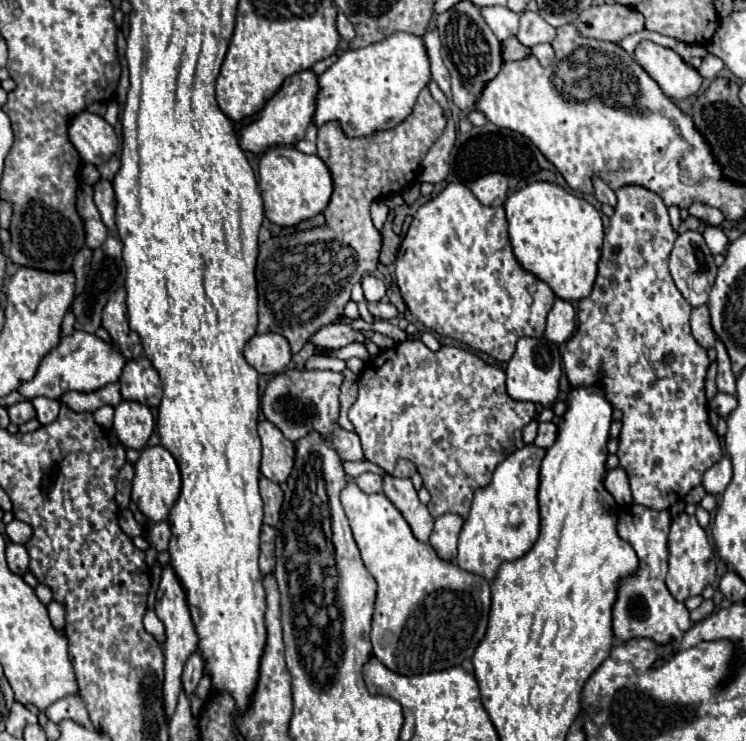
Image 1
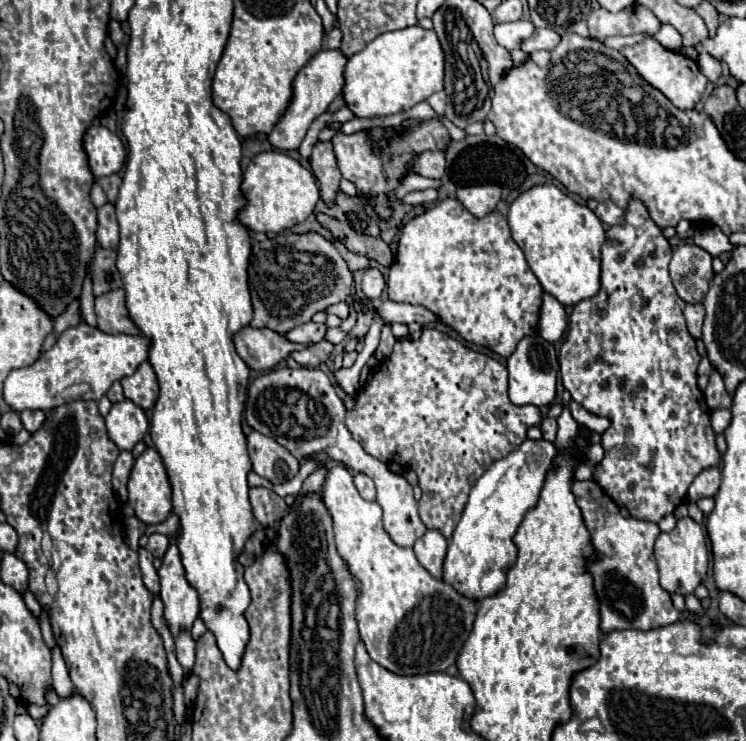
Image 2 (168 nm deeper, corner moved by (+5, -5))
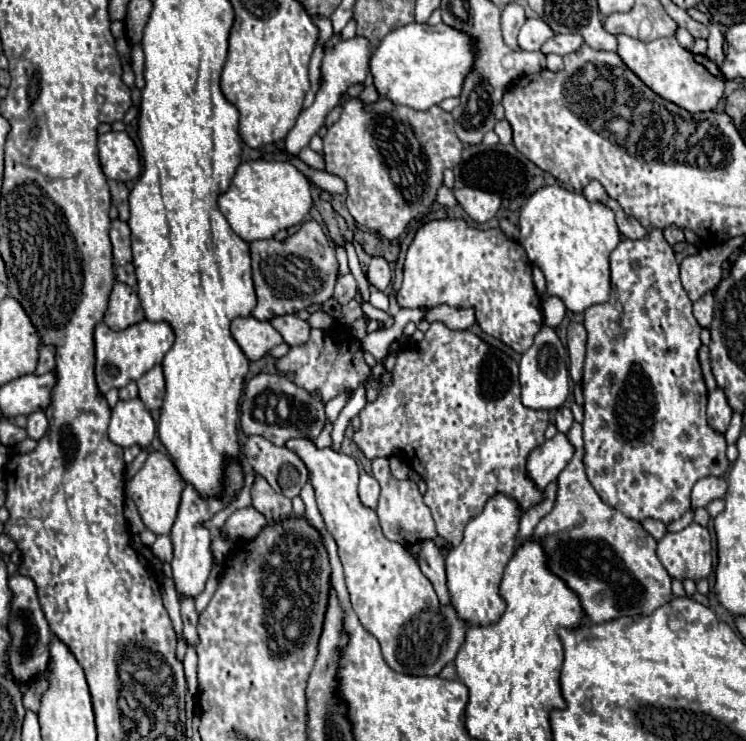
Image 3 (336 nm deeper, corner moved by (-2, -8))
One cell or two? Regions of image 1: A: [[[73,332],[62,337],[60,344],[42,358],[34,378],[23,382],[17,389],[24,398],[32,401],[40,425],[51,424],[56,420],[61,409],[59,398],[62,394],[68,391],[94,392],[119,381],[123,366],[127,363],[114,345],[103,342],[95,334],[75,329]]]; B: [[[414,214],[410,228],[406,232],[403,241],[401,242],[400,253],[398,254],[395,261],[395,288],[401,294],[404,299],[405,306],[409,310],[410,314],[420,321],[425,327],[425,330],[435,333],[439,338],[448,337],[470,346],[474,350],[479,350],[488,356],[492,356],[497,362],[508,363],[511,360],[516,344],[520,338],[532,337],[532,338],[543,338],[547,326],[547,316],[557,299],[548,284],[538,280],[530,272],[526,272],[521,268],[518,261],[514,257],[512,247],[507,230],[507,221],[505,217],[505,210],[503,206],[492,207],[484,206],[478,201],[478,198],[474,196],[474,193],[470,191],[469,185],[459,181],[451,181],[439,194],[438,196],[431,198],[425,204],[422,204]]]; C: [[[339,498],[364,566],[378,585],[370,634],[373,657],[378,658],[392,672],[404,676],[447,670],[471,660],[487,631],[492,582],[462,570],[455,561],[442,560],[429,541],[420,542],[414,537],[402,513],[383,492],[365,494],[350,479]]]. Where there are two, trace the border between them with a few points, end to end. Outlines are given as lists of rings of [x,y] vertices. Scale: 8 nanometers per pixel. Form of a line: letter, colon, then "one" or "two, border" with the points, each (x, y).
A: two, border (31, 400), (37, 396), (58, 400)
B: one
C: one

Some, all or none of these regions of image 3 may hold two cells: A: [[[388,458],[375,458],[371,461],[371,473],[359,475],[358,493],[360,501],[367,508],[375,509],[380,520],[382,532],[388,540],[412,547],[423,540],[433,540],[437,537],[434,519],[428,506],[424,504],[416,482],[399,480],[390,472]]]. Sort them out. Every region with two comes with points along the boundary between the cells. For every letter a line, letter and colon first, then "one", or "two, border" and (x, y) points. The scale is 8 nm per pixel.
A: two, border (370, 474), (380, 487), (380, 496), (376, 508)

